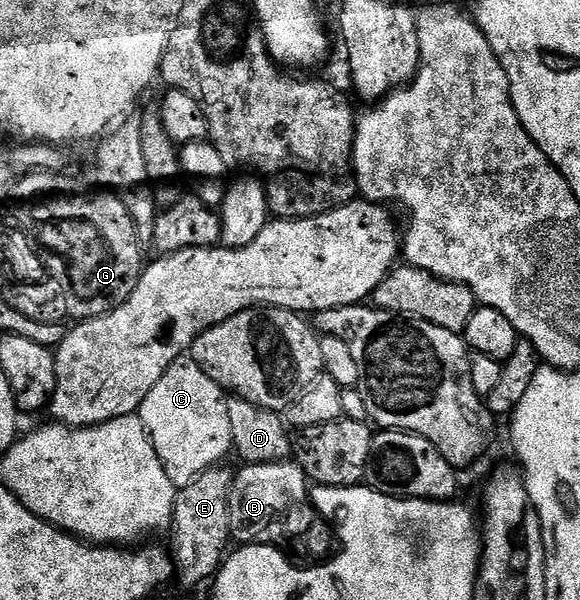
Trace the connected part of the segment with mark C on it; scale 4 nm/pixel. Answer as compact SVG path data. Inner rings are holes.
M193 361L173 363L164 373L164 377L160 377L156 385L152 385L148 397L144 397L140 408L142 420L175 488L186 487L197 475L203 475L210 467L219 466L225 460L222 458L233 452L232 421L228 421L227 399L227 392L223 391L220 385L216 385L216 381L208 377L208 373L204 373L200 364Z

